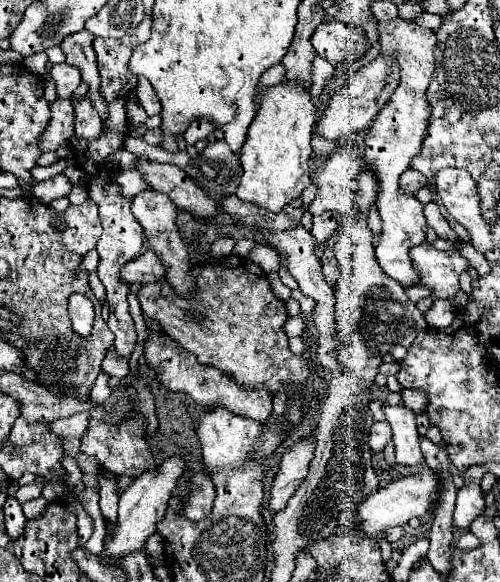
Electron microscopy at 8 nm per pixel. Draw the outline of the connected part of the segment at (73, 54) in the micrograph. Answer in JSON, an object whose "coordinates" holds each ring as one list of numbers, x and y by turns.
{"coordinates":[[81,30,79,34,71,34,69,38,65,38,65,42,61,42,61,48,67,56,67,64,79,68,83,74,83,82,91,86,89,98,93,100,97,112,101,114,101,118,107,118,107,106,99,94,99,70,93,50,93,38,95,36,89,34,89,30]]}

